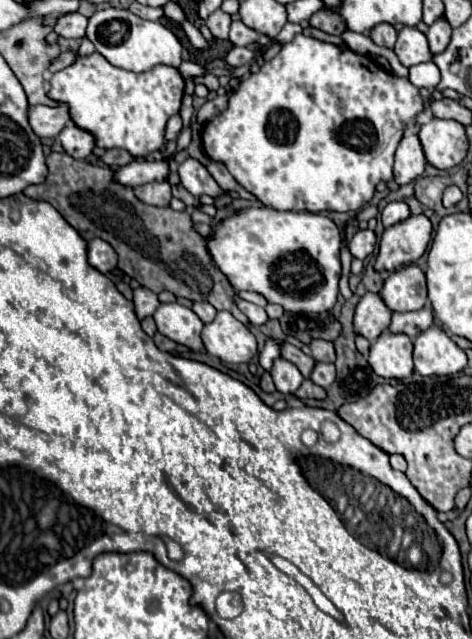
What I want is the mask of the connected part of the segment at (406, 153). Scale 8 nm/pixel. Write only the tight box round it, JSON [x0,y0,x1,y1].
[393,136,425,186]

